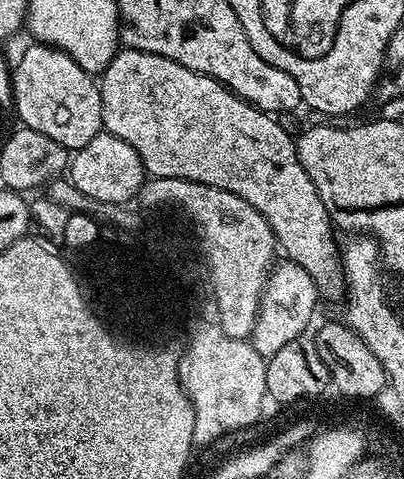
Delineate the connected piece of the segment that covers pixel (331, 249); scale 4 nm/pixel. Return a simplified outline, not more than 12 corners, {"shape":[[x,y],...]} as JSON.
{"shape":[[156,53],[100,75],[147,176],[228,189],[323,300],[329,209],[273,114]]}

